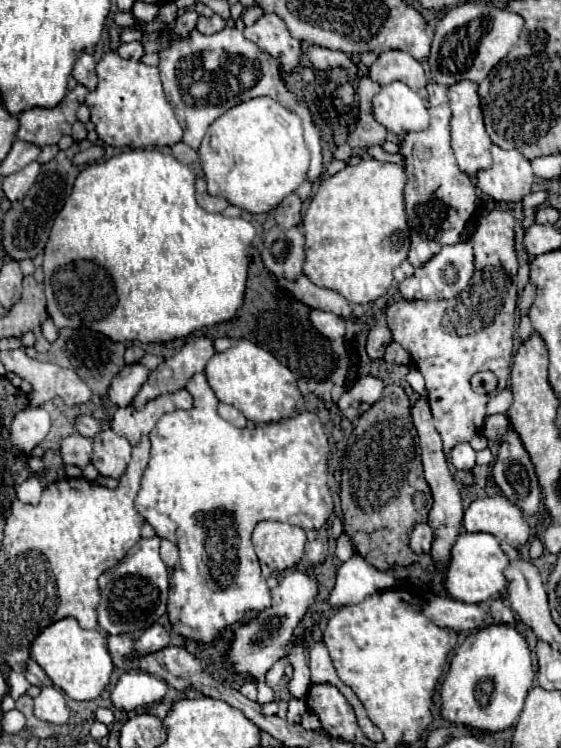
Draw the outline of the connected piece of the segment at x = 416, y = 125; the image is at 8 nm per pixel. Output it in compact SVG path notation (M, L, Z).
M391 82L381 88L373 100L373 112L379 124L389 132L405 134L429 126L425 100L403 82Z

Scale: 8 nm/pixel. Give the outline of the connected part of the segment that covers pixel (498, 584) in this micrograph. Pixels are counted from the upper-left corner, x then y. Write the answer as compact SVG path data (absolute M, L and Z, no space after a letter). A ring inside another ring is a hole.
M461 532L451 548L451 558L445 568L445 592L459 602L479 604L503 594L507 580L503 576L503 568L507 566L507 556L499 546L499 540L485 532Z

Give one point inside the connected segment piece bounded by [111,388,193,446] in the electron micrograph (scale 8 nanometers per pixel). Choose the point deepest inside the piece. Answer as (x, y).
(132, 424)

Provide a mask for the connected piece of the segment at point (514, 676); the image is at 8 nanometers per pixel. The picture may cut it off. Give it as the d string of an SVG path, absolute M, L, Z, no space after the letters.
M489 624L479 628L465 638L451 660L451 670L441 686L443 718L489 732L505 730L519 718L533 678L531 650L513 624Z

